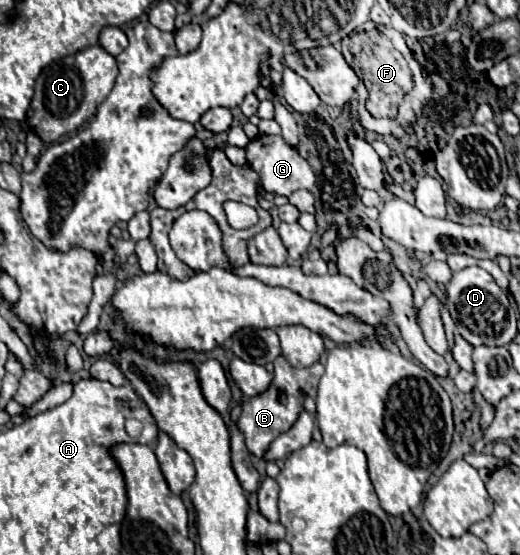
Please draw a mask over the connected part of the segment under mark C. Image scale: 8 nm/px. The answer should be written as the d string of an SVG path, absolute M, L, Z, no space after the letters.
M99 44L49 64L35 82L35 96L31 100L31 108L27 110L29 128L45 144L57 142L61 136L73 132L95 114L97 106L111 92L115 78L117 78L117 62Z

